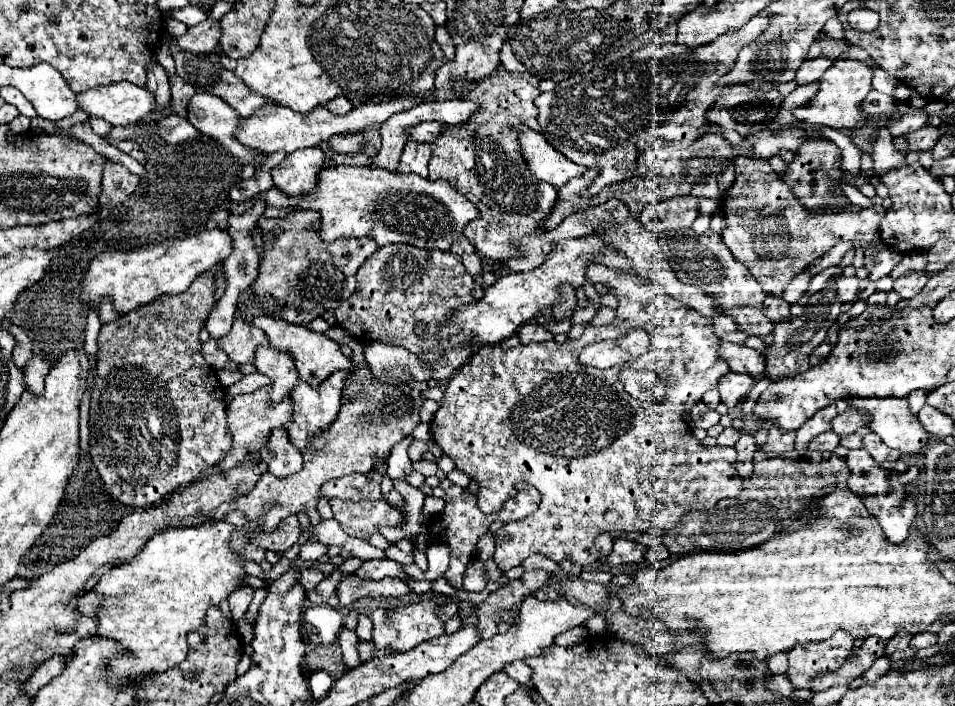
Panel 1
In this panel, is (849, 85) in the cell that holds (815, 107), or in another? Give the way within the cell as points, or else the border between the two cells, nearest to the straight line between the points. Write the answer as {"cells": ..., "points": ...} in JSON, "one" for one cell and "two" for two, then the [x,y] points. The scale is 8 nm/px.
{"cells":"one","points":[[832,90]]}

